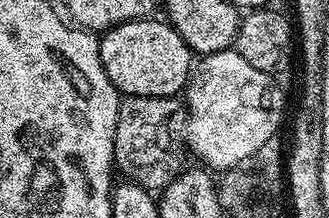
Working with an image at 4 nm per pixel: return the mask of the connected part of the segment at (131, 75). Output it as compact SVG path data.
M145 18L115 24L99 37L106 78L124 96L171 96L183 93L194 69L194 53L163 19Z

